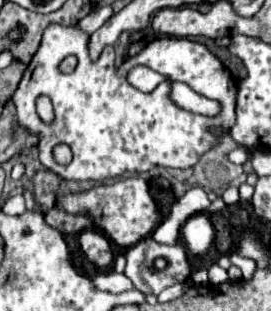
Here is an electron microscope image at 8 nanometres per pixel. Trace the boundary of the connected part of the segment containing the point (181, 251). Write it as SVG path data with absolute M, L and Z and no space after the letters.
M147 237L139 245L131 247L127 251L127 257L129 257L129 263L127 263L125 275L131 277L131 281L135 283L135 289L139 289L141 293L159 295L165 287L175 285L175 283L183 283L191 275L191 263L187 257L187 247L181 241L175 245L159 245Z

